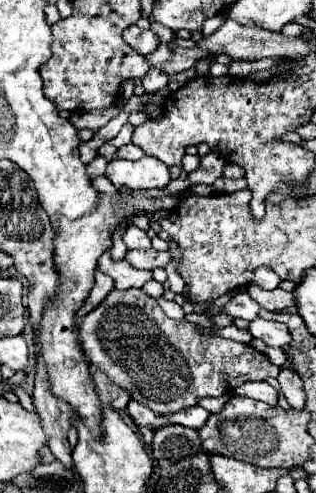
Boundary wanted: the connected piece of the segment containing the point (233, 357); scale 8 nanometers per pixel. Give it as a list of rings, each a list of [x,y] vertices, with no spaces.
[[[138,288],[114,290],[104,304],[80,320],[80,340],[86,358],[102,370],[114,384],[124,388],[134,400],[148,406],[156,414],[174,414],[194,406],[204,396],[222,396],[248,380],[266,380],[278,376],[280,366],[274,366],[266,354],[254,350],[250,344],[240,344],[224,338],[204,338],[186,320],[168,318],[154,298],[148,298]]]

